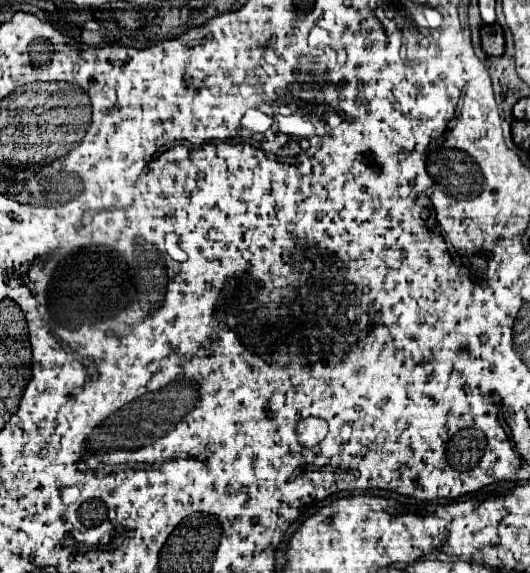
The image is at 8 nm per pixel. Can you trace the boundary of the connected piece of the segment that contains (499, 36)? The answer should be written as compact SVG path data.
M497 21L481 27L481 45L487 55L503 55L505 39L503 39L503 29Z

